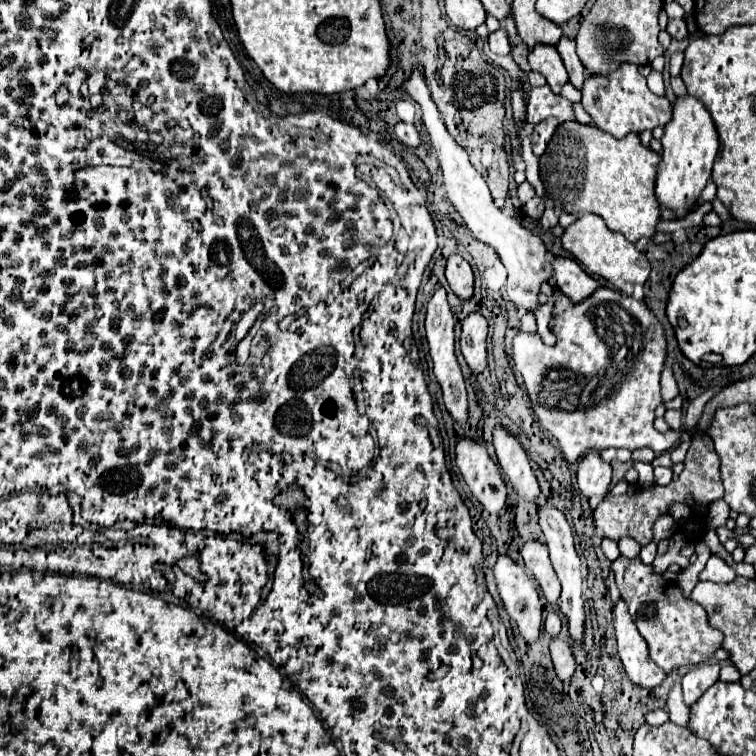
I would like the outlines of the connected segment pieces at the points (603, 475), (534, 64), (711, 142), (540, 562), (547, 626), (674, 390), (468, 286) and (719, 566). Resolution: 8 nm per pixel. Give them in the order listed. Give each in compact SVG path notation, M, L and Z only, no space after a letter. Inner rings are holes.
M588 451L578 461L578 487L584 497L604 497L610 489L612 467L602 461L598 451Z
M536 45L534 51L528 57L528 63L532 67L532 71L538 71L546 77L546 83L550 85L550 89L558 95L562 85L568 83L568 73L564 69L564 63L556 51L556 47L552 45Z
M690 93L676 97L672 103L672 119L664 127L664 135L660 139L664 151L662 161L658 165L658 179L656 179L656 197L660 205L670 207L678 219L690 213L690 207L700 197L700 191L706 187L712 163L718 153L718 131L714 125L712 115L704 107L704 103Z
M526 541L522 547L522 557L524 557L526 567L538 579L544 597L554 605L560 597L560 581L556 579L556 573L552 569L550 557L548 557L548 547L538 541Z
M550 611L550 613L546 615L546 619L544 619L544 631L546 631L550 637L556 637L556 635L560 633L560 627L562 627L562 621L560 621L558 613Z
M664 367L664 371L662 371L662 399L664 399L664 403L668 403L676 395L678 395L678 385L676 385L674 375L672 375L672 369Z
M450 255L446 259L446 279L450 289L460 297L460 299L470 299L472 289L474 289L474 275L470 263L462 255Z
M710 557L710 563L700 571L700 581L712 583L730 583L736 579L736 571L720 557ZM716 563L716 565L714 565Z

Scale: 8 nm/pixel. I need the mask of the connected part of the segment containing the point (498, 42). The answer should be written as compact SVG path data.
M504 25L498 31L488 35L488 43L490 43L490 49L496 55L510 55L512 47L510 47L510 41L508 41L508 33L504 31Z

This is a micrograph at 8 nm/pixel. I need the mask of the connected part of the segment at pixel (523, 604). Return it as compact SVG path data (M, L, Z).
M500 555L494 565L494 579L498 583L500 597L506 613L516 621L526 641L536 641L542 625L542 605L534 579L514 563L508 555Z

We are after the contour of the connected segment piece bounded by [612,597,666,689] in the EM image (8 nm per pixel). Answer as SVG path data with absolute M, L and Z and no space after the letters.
M622 597L614 605L612 615L614 615L614 631L618 641L618 655L622 659L626 675L630 677L632 683L646 689L654 689L664 681L666 673L660 671L656 663L652 663L648 655L648 645L644 637L638 635L638 629L628 613L628 605L624 603Z

